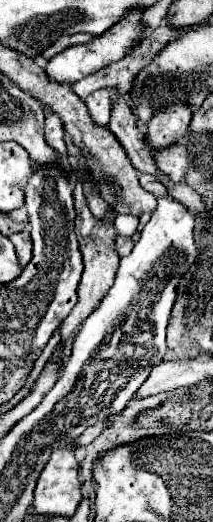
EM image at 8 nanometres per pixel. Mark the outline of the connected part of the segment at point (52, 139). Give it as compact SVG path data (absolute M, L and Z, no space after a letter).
M47 114L45 140L47 140L47 144L51 144L51 148L55 148L59 152L59 156L63 160L67 160L67 146L63 140L63 124L61 124L59 116L55 116L55 114Z

